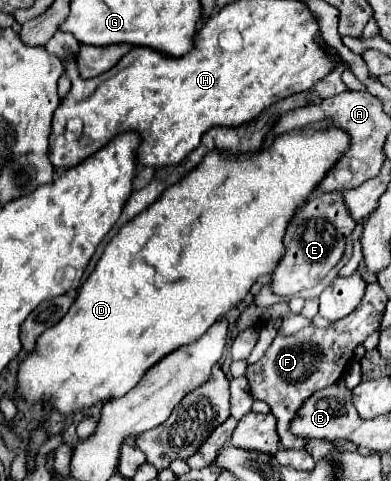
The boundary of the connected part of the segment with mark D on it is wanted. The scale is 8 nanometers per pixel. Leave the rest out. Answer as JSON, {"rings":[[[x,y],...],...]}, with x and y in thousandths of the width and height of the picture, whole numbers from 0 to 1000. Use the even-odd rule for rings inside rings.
{"rings":[[[785,262],[785,270],[765,270],[765,274],[749,270],[749,279],[724,279],[719,287],[703,287],[693,308],[678,304],[673,312],[647,320],[647,328],[616,328],[616,337],[606,337],[601,328],[596,328],[596,337],[575,337],[575,328],[555,328],[555,320],[535,320],[535,328],[519,328],[514,345],[504,345],[494,353],[494,362],[478,362],[478,370],[463,374],[453,387],[437,387],[432,395],[422,395],[412,403],[412,412],[381,428],[381,437],[366,437],[361,445],[350,445],[279,503],[279,511],[269,516],[269,528],[248,545],[238,570],[212,590],[217,599],[207,595],[202,615],[182,632],[176,649],[156,661],[156,669],[146,669],[136,682],[115,686],[95,703],[84,732],[69,736],[64,748],[49,757],[43,832],[69,836],[74,844],[125,840],[136,852],[146,852],[151,861],[166,861],[166,865],[192,861],[192,857],[217,861],[228,848],[258,844],[284,827],[309,827],[315,819],[340,811],[355,798],[355,790],[371,782],[371,773],[391,757],[402,757],[412,744],[437,736],[442,728],[504,711],[535,686],[535,678],[550,674],[550,665],[560,665],[570,653],[581,653],[601,632],[611,632],[627,620],[627,611],[642,603],[647,586],[662,574],[698,565],[698,553],[708,553],[708,536],[719,536],[724,486],[734,478],[739,453],[749,453],[749,445],[760,441],[760,428],[770,428],[801,403],[811,378],[821,378],[821,370],[831,370],[841,345],[852,345],[852,337],[862,337],[862,320],[872,320],[872,312],[882,312],[882,304],[893,304],[893,287],[882,287],[882,274],[862,270],[857,262]]]}

